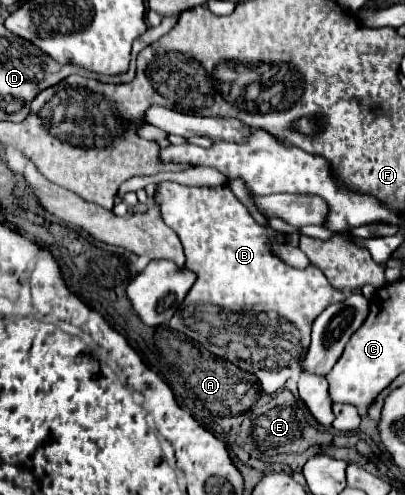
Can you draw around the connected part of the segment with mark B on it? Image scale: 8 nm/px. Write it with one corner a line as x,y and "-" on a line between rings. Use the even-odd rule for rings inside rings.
161,182
157,186
157,202
161,206
161,216
167,226
171,226
185,248
189,270
197,274
197,282
185,296
179,312
171,318
169,326
187,334
189,338
207,346
209,352
227,358
229,362
253,372
267,394
277,392
295,372
301,370
303,356
309,348
311,324
331,302
341,302
345,294
335,290
325,282
323,272
317,266
307,266
305,270
291,268
277,254
271,252
269,242
285,242
285,234
273,230
271,226
261,226
251,220
247,222
247,208
235,198
227,184
223,186
181,186
175,182
-
277,316
295,324
295,328
277,328

